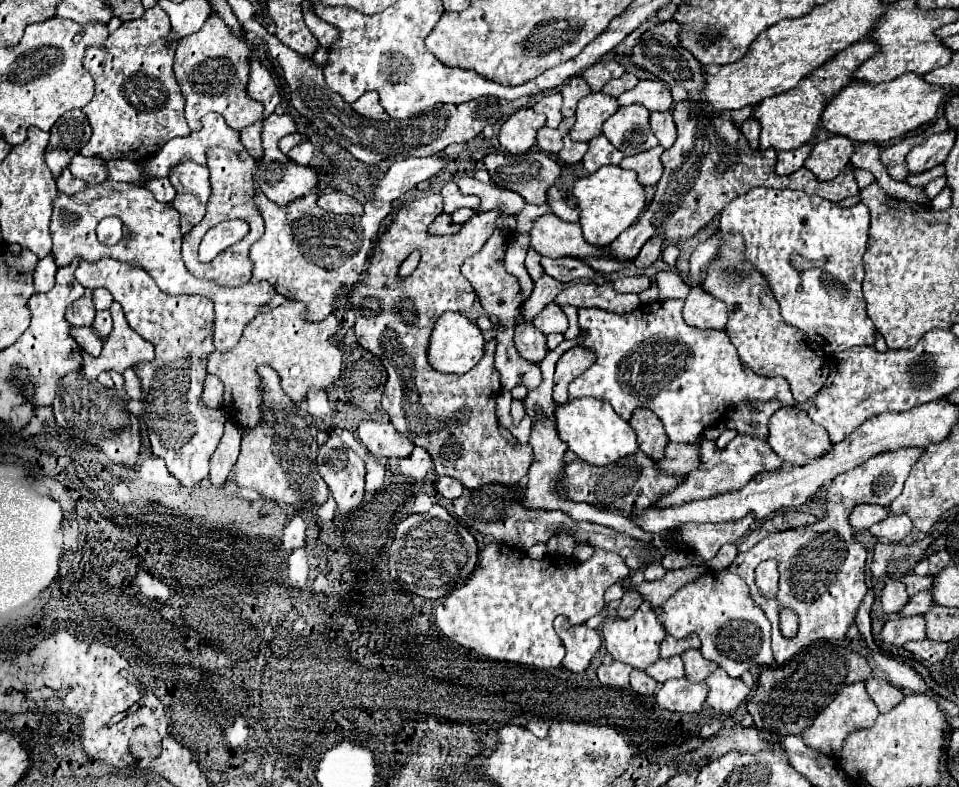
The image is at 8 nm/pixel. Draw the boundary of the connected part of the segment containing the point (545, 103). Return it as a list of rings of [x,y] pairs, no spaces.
[[[551,91],[551,93],[545,93],[543,97],[539,97],[533,107],[531,107],[535,113],[543,113],[547,117],[547,127],[551,129],[557,129],[557,125],[561,123],[563,115],[561,115],[561,93],[557,91]]]

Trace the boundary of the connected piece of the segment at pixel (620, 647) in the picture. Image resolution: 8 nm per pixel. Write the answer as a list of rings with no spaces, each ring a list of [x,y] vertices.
[[[637,609],[629,619],[621,619],[621,617],[609,619],[601,629],[601,637],[605,641],[607,653],[615,661],[627,663],[635,669],[647,669],[651,663],[655,663],[659,659],[659,643],[665,637],[665,629],[657,621],[657,615],[655,615],[653,609],[649,609],[649,611]]]

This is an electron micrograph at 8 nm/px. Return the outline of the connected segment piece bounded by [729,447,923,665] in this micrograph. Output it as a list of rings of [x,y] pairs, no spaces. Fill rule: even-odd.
[[[897,449],[895,453],[877,453],[863,465],[835,477],[827,489],[827,517],[809,527],[787,529],[769,533],[753,549],[739,553],[729,565],[729,571],[739,575],[751,591],[751,599],[765,611],[773,625],[773,657],[779,665],[789,661],[795,653],[817,639],[841,641],[847,629],[855,621],[855,613],[867,593],[865,585],[865,547],[855,541],[849,527],[849,513],[857,503],[889,505],[903,491],[903,483],[911,473],[915,461],[923,455],[923,449]],[[775,559],[779,567],[779,593],[775,599],[761,597],[755,585],[755,567],[761,561]],[[781,609],[795,611],[799,617],[799,629],[795,637],[785,637],[779,627]]]

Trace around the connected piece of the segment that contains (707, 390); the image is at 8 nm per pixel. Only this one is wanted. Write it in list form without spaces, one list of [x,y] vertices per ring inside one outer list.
[[[683,299],[645,303],[635,311],[631,311],[629,315],[615,315],[603,309],[579,309],[579,325],[587,333],[585,347],[597,351],[597,361],[583,375],[573,379],[573,383],[569,385],[569,395],[571,397],[591,395],[595,399],[607,401],[623,419],[629,419],[633,409],[647,407],[657,417],[661,417],[669,441],[677,443],[695,441],[703,433],[703,429],[715,425],[715,421],[725,421],[731,407],[739,403],[747,401],[765,403],[777,399],[781,407],[797,405],[783,377],[755,375],[739,361],[737,349],[727,337],[727,331],[709,329],[707,333],[703,333],[701,329],[691,329],[691,325],[687,327],[687,323],[683,321],[681,309],[683,309]]]

